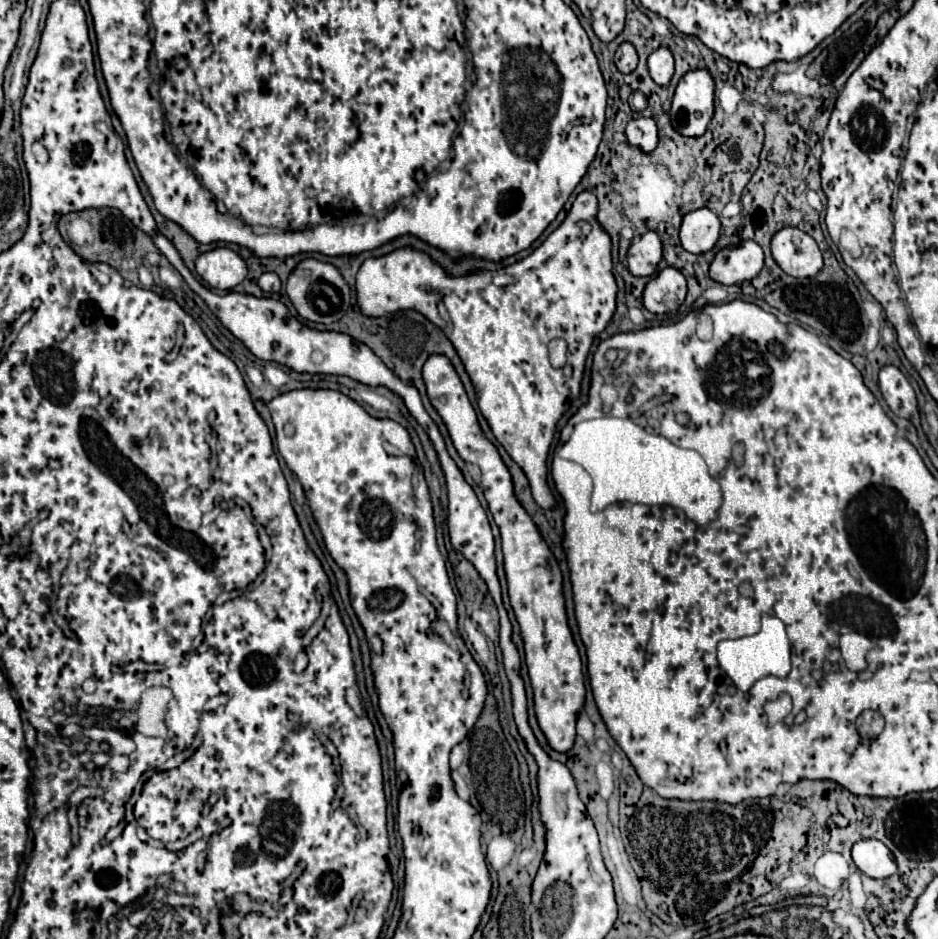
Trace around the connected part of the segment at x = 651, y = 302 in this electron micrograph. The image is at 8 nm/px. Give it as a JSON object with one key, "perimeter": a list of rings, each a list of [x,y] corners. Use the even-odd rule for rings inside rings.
{"perimeter":[[[666,266],[652,280],[648,280],[642,294],[642,304],[654,314],[664,314],[676,312],[684,298],[686,298],[684,276],[676,268]]]}

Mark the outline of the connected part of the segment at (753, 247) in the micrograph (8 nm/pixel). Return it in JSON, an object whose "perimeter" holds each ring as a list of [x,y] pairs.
{"perimeter":[[[754,240],[722,248],[712,264],[710,278],[720,284],[740,284],[752,280],[764,266],[762,248]]]}

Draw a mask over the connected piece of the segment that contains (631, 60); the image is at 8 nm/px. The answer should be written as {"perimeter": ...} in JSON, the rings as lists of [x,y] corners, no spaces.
{"perimeter":[[[624,42],[624,44],[616,50],[614,64],[616,64],[616,68],[618,68],[622,74],[630,74],[630,72],[638,66],[638,54],[636,54],[634,46],[628,44],[628,42]]]}

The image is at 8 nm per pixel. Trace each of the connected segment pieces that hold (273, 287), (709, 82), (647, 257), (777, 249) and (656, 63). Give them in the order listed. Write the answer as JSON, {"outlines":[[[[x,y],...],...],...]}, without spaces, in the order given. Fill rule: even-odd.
{"outlines":[[[[262,274],[258,280],[258,286],[262,288],[262,292],[266,294],[276,294],[280,290],[280,278],[276,274]]],[[[692,70],[680,78],[672,106],[672,126],[688,138],[700,138],[714,114],[714,80],[708,70]]],[[[656,232],[636,236],[626,254],[632,276],[650,276],[662,260],[662,242]]],[[[782,228],[772,236],[772,256],[776,264],[794,278],[816,276],[822,268],[822,252],[812,236],[798,228]]],[[[658,48],[648,56],[648,70],[656,84],[668,86],[674,74],[674,58],[668,48]]]]}

